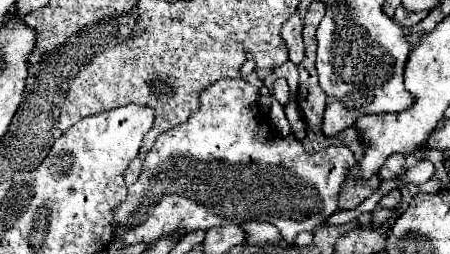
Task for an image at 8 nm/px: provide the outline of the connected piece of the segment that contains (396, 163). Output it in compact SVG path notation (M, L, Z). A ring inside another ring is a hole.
M397 154L397 156L389 156L389 160L385 160L385 164L381 166L381 172L377 172L377 176L381 176L381 180L393 180L397 178L399 170L403 168L403 162L405 162L405 156L403 154Z

